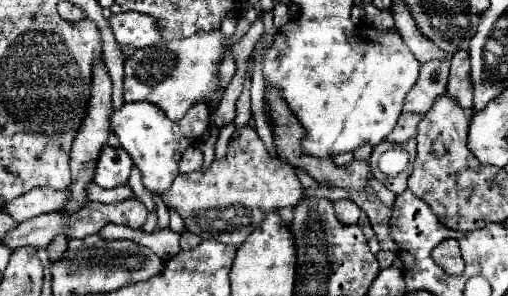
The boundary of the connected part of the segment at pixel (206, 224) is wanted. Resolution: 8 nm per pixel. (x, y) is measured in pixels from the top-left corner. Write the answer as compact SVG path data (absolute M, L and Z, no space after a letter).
M252 126L240 130L238 140L228 146L224 160L214 162L206 172L178 174L172 188L166 192L164 202L176 208L186 228L202 238L214 238L224 244L240 246L248 234L272 212L282 206L294 206L302 198L304 188L286 162L272 160Z

